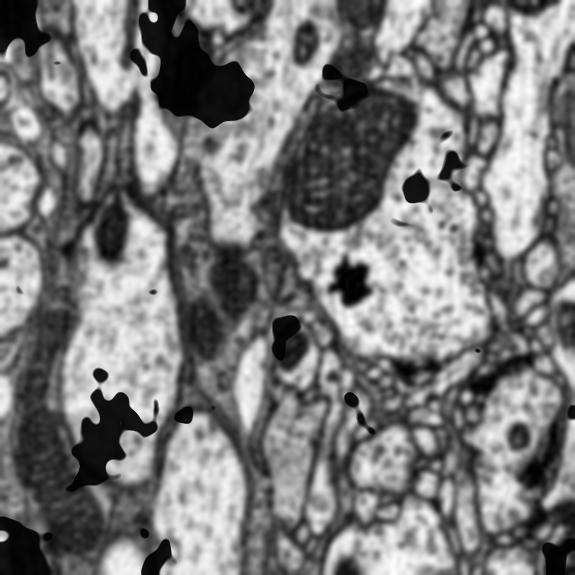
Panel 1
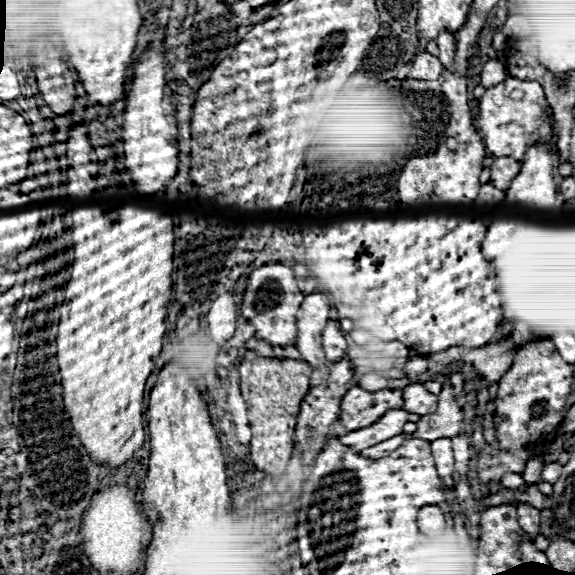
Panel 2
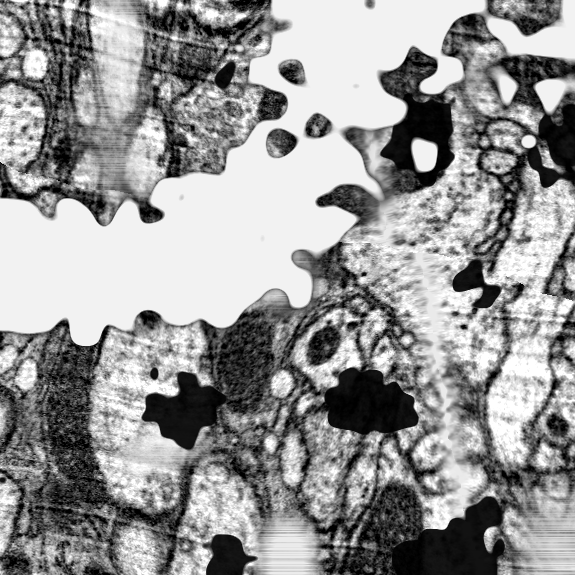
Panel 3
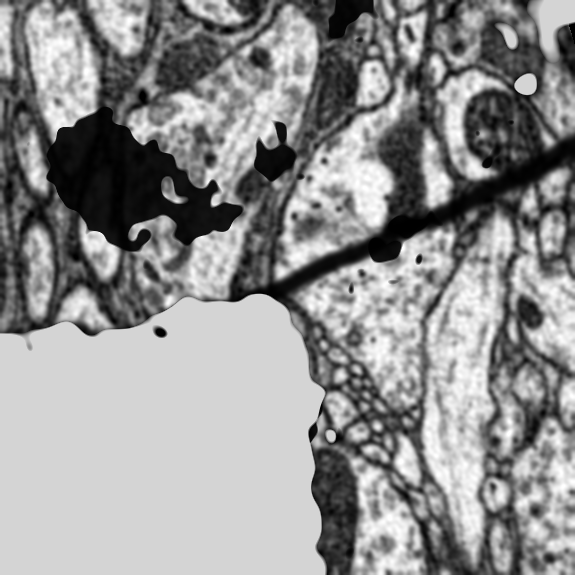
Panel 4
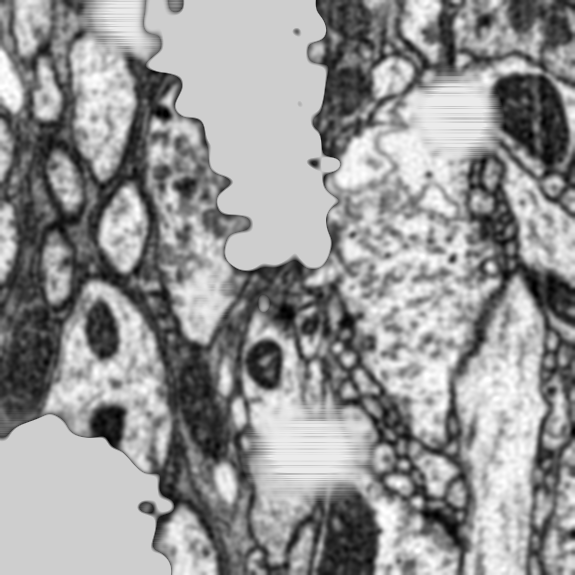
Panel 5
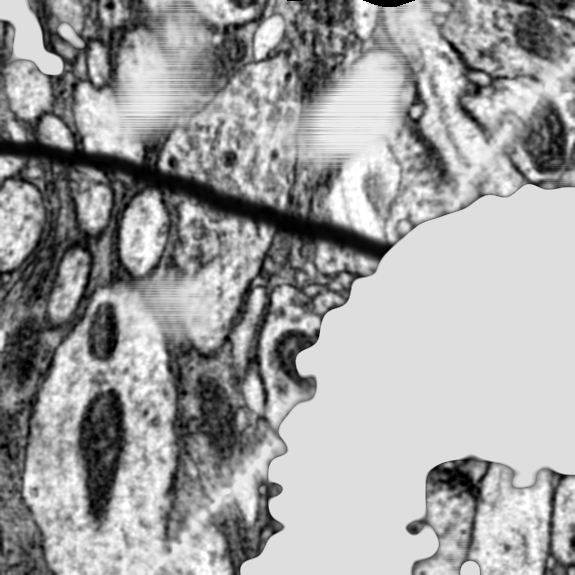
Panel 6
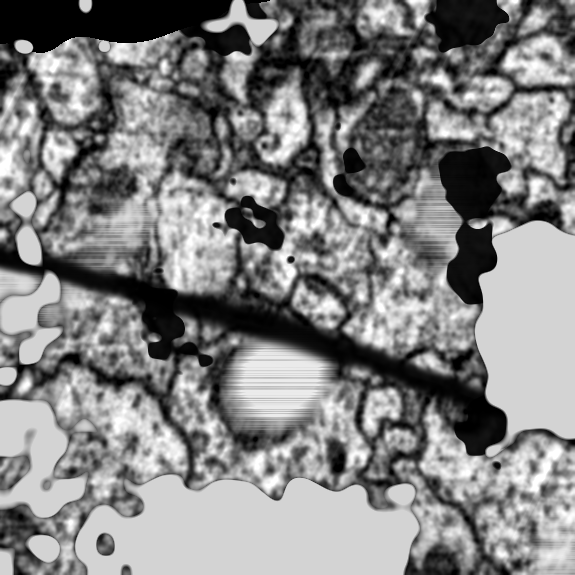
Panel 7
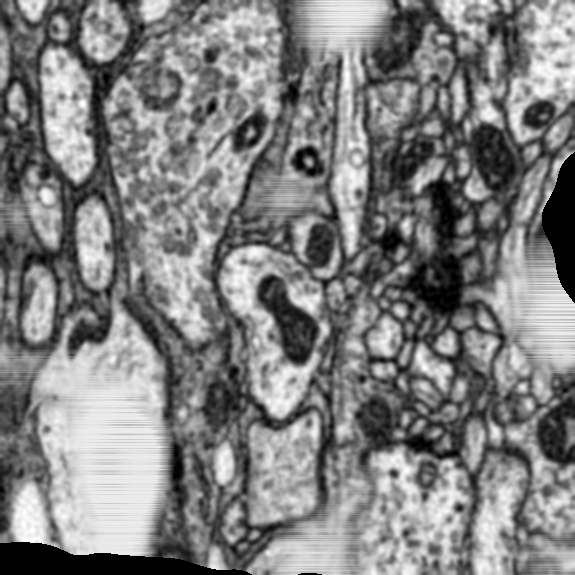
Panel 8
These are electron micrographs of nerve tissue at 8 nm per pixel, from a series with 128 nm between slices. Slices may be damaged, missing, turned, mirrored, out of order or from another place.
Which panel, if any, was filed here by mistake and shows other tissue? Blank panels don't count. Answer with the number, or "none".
7

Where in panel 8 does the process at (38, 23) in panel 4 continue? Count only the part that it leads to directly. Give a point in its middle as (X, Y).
(67, 90)

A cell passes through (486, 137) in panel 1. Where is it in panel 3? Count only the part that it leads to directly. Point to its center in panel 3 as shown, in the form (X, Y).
(508, 136)

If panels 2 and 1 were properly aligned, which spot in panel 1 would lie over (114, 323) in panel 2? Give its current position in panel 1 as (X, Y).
(121, 383)

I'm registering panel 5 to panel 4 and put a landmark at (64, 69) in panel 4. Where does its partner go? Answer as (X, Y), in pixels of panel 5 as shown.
(102, 76)

